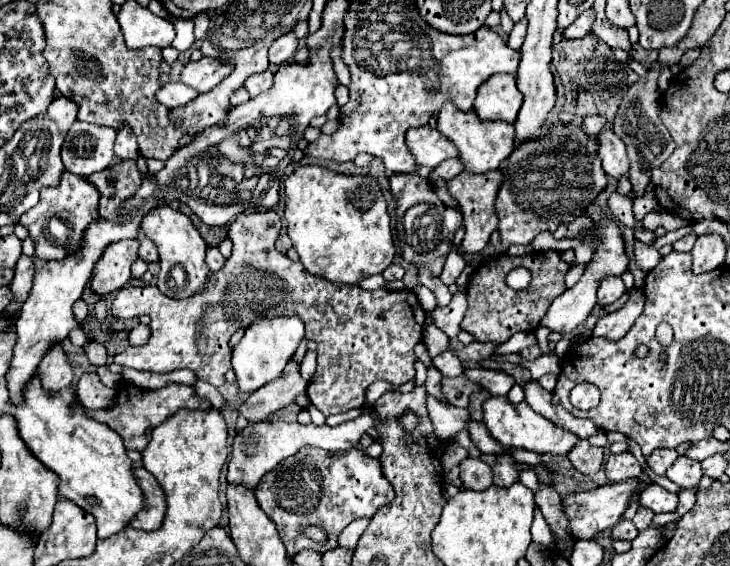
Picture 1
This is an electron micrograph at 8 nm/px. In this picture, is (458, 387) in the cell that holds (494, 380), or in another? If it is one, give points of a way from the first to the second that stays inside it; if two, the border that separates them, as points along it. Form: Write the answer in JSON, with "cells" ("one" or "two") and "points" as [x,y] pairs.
{"cells":"two","points":[[463,375],[470,381],[473,381],[474,383],[483,386],[483,389]]}

